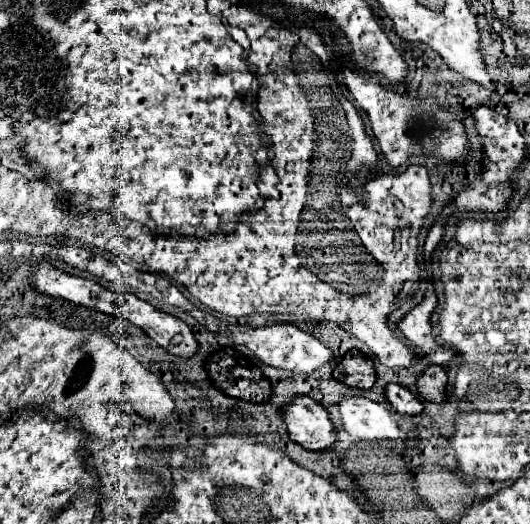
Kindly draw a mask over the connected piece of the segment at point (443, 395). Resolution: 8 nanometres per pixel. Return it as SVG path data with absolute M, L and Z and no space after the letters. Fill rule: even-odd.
M431 365L417 381L417 389L427 401L445 403L447 401L447 371L443 367Z

